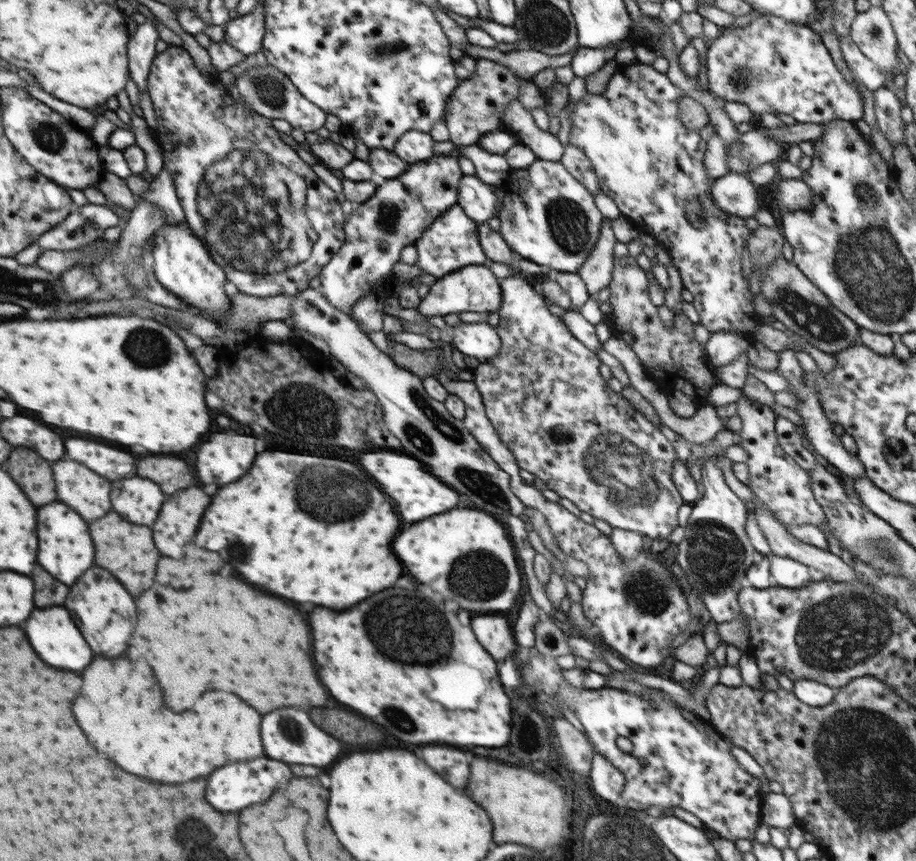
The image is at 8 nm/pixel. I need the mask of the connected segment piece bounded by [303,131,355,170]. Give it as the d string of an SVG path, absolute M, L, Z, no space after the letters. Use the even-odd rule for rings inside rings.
M316 131L306 132L303 145L318 162L328 169L342 169L355 159L341 143L332 142L329 138L320 138Z

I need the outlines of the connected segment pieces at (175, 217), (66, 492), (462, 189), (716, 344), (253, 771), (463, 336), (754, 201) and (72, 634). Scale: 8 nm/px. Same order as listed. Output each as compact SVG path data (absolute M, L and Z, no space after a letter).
M162 168L158 175L150 184L149 189L141 196L136 196L137 200L148 200L154 205L158 205L165 212L165 224L182 223L185 220L185 212L182 209L180 198L178 198L174 181L166 169Z
M60 460L52 466L58 488L58 500L70 502L78 514L86 514L86 522L106 516L110 506L110 482L84 464Z
M464 175L458 184L457 204L471 220L486 224L496 212L498 199L493 189L476 176Z
M719 330L711 333L705 344L705 354L711 367L730 364L740 353L747 352L751 341L740 331Z
M254 758L248 762L234 762L226 764L222 768L216 768L206 786L206 800L212 804L212 808L223 813L238 813L242 808L258 802L266 802L276 788L282 784L289 784L292 778L291 766L285 762L276 762L270 758Z
M487 322L457 324L452 343L457 350L477 358L480 363L489 361L501 347L495 327Z
M727 173L714 182L710 197L720 211L745 220L762 210L757 187L742 173Z
M54 606L54 608L46 608L46 610L34 610L34 618L30 618L30 622L26 622L24 630L26 630L26 634L30 634L30 642L34 642L34 650L38 650L38 654L42 654L42 658L46 658L46 662L50 662L50 666L54 664L54 668L82 670L92 662L92 650L86 644L82 632L76 628L76 624L70 618L66 608Z

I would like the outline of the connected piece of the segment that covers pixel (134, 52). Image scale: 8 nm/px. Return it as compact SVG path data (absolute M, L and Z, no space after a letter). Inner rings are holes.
M149 19L139 24L128 42L128 60L130 60L130 78L140 90L147 92L147 78L155 57L156 40L160 38L156 24Z

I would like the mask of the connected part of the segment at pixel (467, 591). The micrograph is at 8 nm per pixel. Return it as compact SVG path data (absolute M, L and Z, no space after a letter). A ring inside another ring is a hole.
M454 508L446 514L416 522L396 536L394 552L416 580L434 584L436 592L444 594L448 600L456 600L466 610L510 610L520 598L522 576L516 548L504 532L504 526L490 513Z

